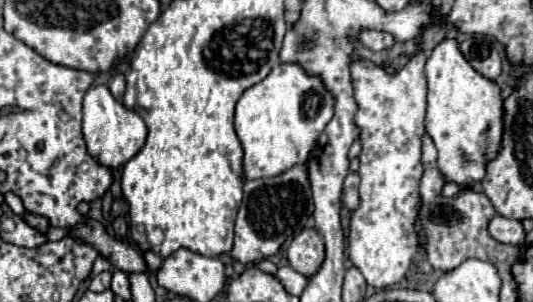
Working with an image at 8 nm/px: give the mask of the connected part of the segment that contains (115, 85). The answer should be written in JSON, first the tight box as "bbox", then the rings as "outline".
{"bbox":[108,74,126,100],"outline":[[[122,74],[112,76],[112,80],[110,80],[108,88],[110,88],[112,96],[114,96],[116,100],[120,100],[120,98],[122,98],[122,94],[124,94],[124,88],[126,88],[126,80],[124,80],[124,76],[122,76]]]}

